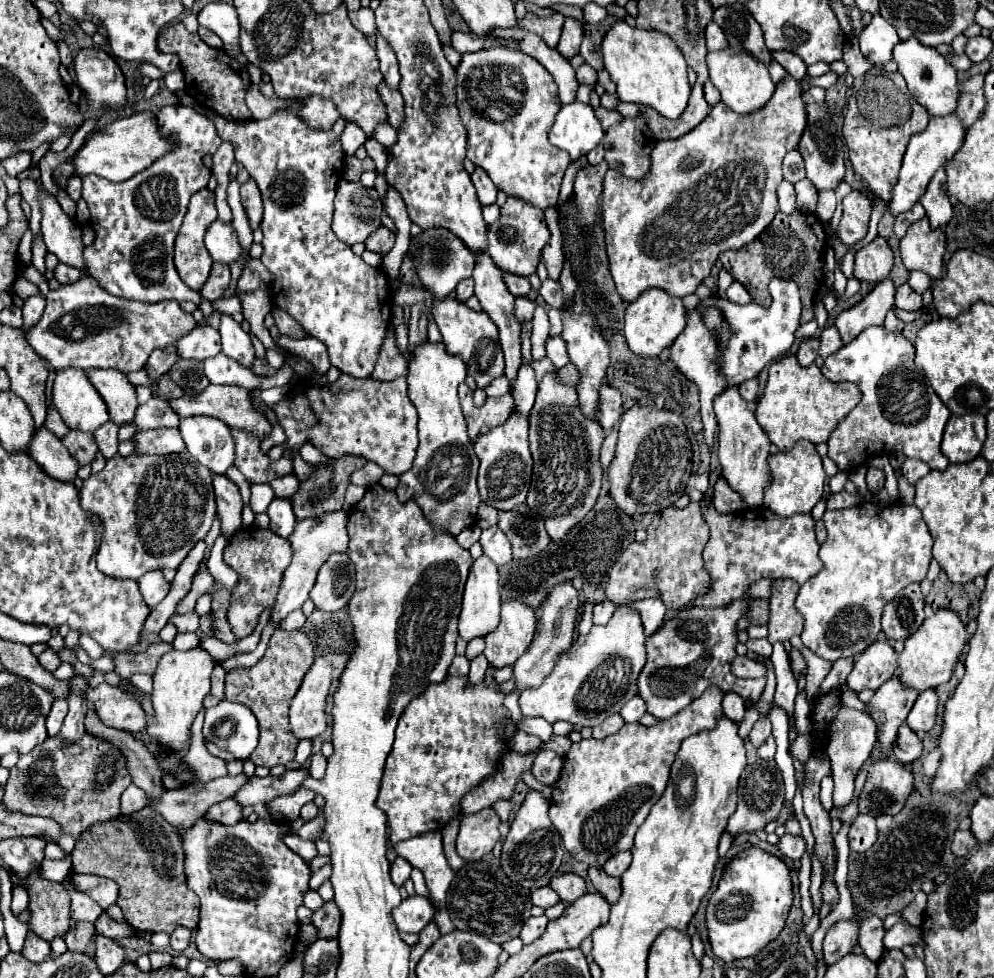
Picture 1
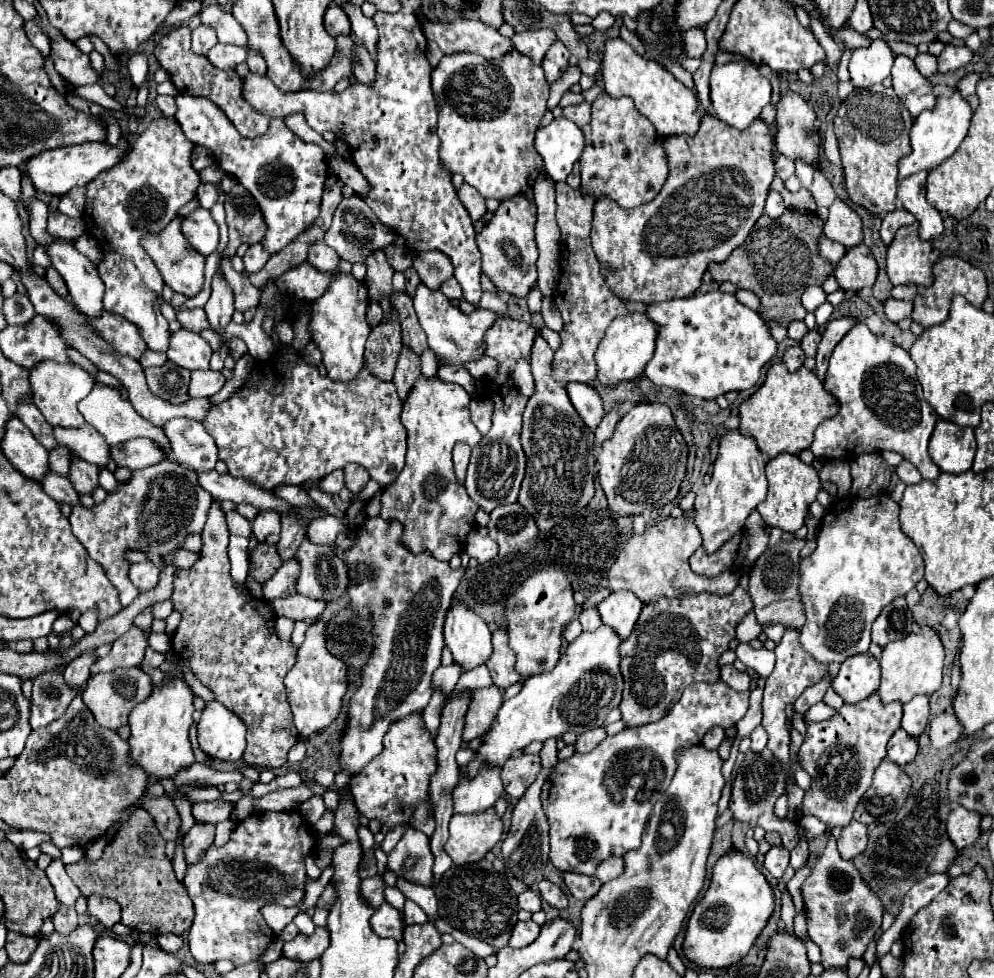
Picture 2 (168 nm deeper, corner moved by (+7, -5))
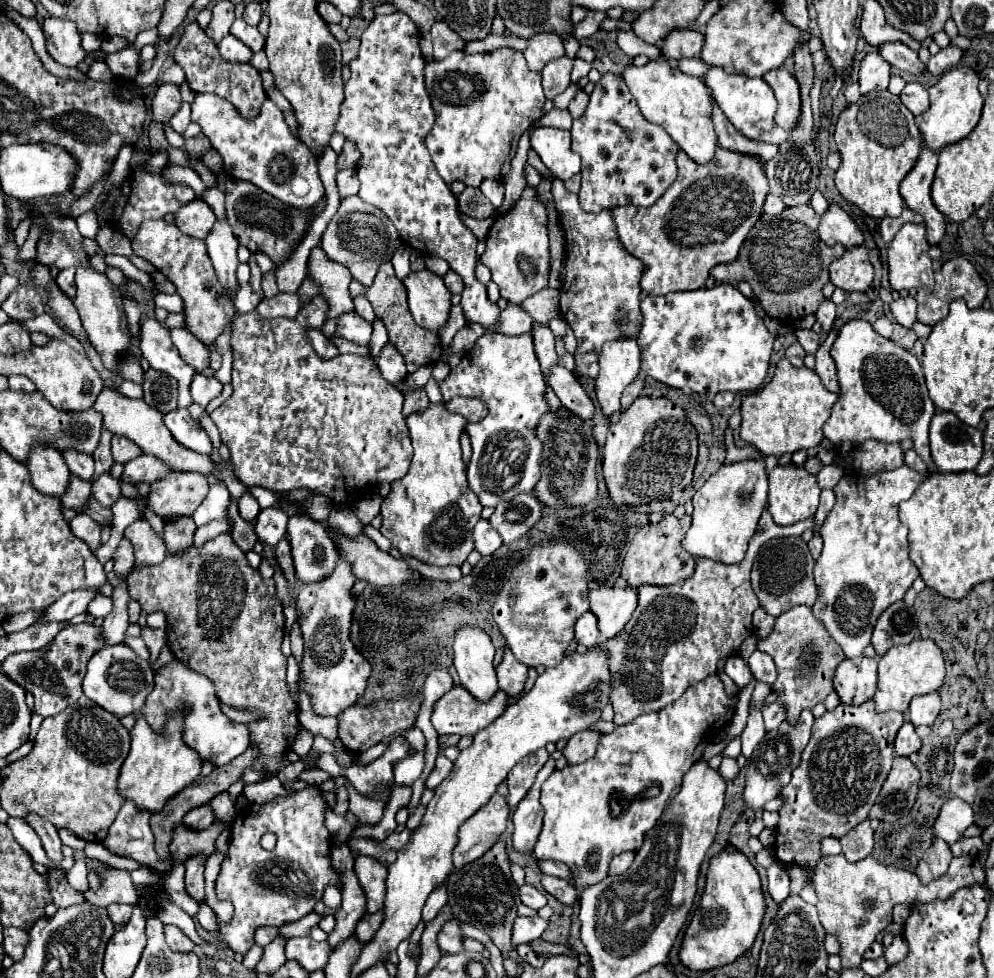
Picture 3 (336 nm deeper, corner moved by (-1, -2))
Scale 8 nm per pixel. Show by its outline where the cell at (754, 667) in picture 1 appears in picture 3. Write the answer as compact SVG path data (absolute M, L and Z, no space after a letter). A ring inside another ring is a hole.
M740 655L728 657L728 659L726 659L726 665L724 665L724 671L726 671L726 675L728 675L740 689L746 687L746 685L752 681L752 673L750 673L746 661L744 661Z

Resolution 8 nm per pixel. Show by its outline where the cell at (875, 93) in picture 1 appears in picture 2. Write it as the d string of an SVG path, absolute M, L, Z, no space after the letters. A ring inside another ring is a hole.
M852 90L836 114L834 134L840 144L840 158L844 166L844 186L852 202L868 208L872 214L884 216L892 212L898 188L896 164L911 152L910 130L912 116L906 106L890 92L878 94L872 90Z

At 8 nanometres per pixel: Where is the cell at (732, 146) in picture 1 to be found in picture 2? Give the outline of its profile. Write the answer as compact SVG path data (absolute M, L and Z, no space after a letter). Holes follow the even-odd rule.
M704 114L700 120L700 130L692 136L692 138L664 138L662 146L666 152L666 160L668 160L668 178L662 186L662 190L658 192L658 196L638 208L622 208L616 206L616 202L612 202L610 198L598 198L594 202L594 220L592 220L592 248L600 260L600 266L604 270L606 276L606 284L610 286L610 290L622 298L624 302L642 302L642 304L656 304L656 302L666 302L666 300L674 300L674 298L686 298L692 296L702 282L702 274L706 272L710 262L724 262L728 258L728 254L732 254L732 250L736 246L742 246L744 240L748 238L752 226L756 224L756 220L762 216L764 212L764 202L770 190L770 182L774 178L774 160L772 160L772 148L774 148L774 138L776 138L776 124L766 124L762 118L758 118L756 122L752 122L752 126L748 126L746 130L736 130L730 128L728 124L720 122L718 118L714 118L712 114Z

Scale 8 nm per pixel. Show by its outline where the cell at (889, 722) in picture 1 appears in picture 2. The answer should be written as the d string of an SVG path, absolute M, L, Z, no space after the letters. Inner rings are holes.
M874 692L862 702L844 704L830 720L808 722L808 734L800 746L800 762L812 776L812 788L804 796L802 814L814 814L826 826L848 826L858 800L872 784L876 766L886 756L886 744L900 728L902 704L882 704Z

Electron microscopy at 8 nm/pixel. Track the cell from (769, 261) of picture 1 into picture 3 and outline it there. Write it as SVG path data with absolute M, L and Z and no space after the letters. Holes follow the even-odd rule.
M810 205L784 209L774 221L768 221L764 213L742 243L736 261L712 267L710 275L718 283L748 281L764 311L782 323L794 323L804 315L812 315L824 301L822 287L828 283L828 265L844 253L842 245L828 247L820 241L816 235L818 223L820 215Z

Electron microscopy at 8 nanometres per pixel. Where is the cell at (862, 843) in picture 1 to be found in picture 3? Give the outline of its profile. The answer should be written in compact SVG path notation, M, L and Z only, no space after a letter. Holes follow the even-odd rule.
M862 821L860 825L856 825L854 829L850 829L842 839L842 853L846 855L848 861L860 861L864 857L868 857L872 853L874 847L874 839L872 839L872 827L870 821Z

